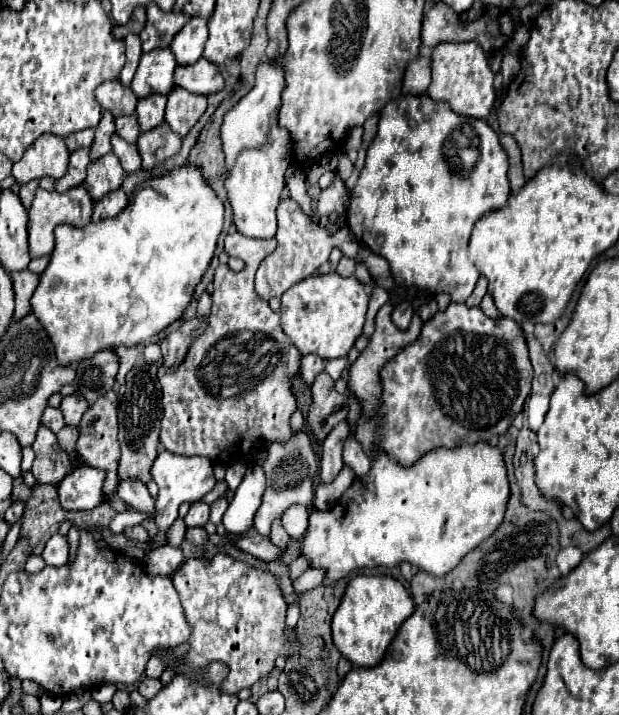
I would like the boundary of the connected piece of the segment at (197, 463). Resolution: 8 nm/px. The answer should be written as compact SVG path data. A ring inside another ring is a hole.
M161 452L155 458L155 462L151 466L151 476L153 476L155 484L159 486L159 498L157 498L157 504L155 504L155 524L157 524L159 532L157 532L155 538L149 540L149 548L143 550L145 554L167 546L167 532L177 518L177 508L183 502L193 504L193 502L203 500L203 496L207 492L211 492L211 488L217 484L215 476L213 476L213 462L209 458L201 458L201 456L185 458L185 456L177 456L177 454L171 454L171 452Z

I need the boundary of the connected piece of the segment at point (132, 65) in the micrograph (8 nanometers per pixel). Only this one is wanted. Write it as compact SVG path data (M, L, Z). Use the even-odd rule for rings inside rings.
M129 34L125 38L125 54L127 54L127 62L125 62L125 68L119 76L119 82L123 86L129 86L135 72L137 72L137 66L139 66L139 58L141 58L141 40L137 34Z

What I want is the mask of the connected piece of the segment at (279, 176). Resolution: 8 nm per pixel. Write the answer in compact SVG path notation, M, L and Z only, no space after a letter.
M261 62L255 72L253 88L225 114L221 126L227 166L225 190L233 208L233 222L237 230L249 238L271 238L277 230L275 208L285 188L285 170L291 166L291 138L289 132L279 126L283 86L285 80L279 62Z

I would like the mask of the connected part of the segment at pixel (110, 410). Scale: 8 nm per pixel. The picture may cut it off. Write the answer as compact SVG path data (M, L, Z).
M107 392L105 396L101 396L93 406L89 406L89 410L85 412L81 424L79 424L79 440L77 440L77 452L79 456L85 460L87 466L93 468L103 468L107 472L105 478L105 496L107 502L117 510L123 512L127 508L127 504L115 494L119 478L117 478L117 464L119 464L119 442L117 442L117 396L115 392Z

